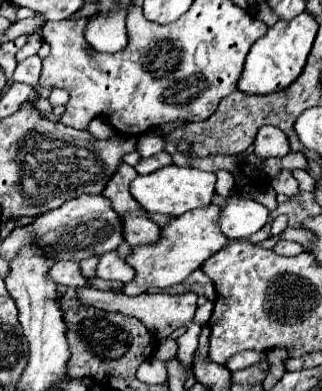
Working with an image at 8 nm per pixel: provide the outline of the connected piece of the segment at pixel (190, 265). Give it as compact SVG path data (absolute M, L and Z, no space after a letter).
M207 205L203 209L193 209L177 219L173 219L167 227L161 229L161 239L153 245L145 247L133 247L133 255L129 257L131 265L137 271L137 277L127 283L123 289L125 295L141 295L149 287L173 287L181 283L189 273L193 273L207 257L223 249L229 239L225 239L225 233L221 227L217 227L217 219L221 215L219 205Z

